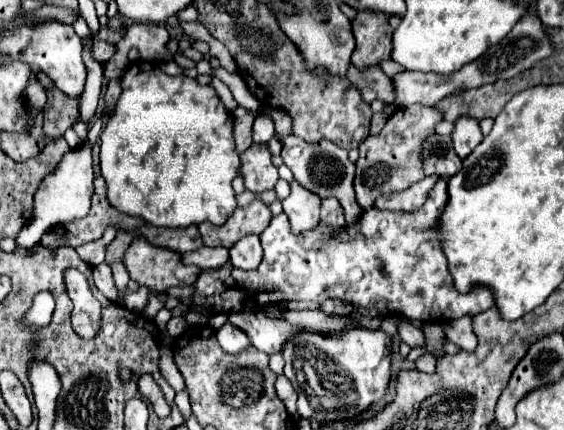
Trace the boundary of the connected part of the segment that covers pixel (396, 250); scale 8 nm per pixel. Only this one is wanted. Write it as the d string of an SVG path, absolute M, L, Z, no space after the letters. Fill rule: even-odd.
M439 177L435 187L431 189L425 205L417 213L395 213L395 211L379 211L371 207L369 211L363 211L359 223L355 227L343 227L339 231L331 227L317 225L315 229L293 235L289 229L287 215L281 213L273 217L271 225L261 233L261 245L263 245L263 261L255 271L237 271L235 267L227 265L219 271L205 271L199 275L195 283L195 295L185 301L185 305L199 303L199 307L211 307L215 313L229 313L243 309L245 301L235 305L231 309L231 279L257 279L259 283L257 291L267 291L279 295L279 301L325 301L325 299L343 299L355 307L377 307L381 315L405 315L407 319L417 321L447 321L447 319L459 319L465 315L477 315L481 311L487 311L493 307L491 291L487 287L475 287L475 291L469 291L467 295L455 291L453 279L447 271L447 259L441 251L441 242L437 239L426 240L421 237L421 231L425 227L433 227L437 223L439 211L443 211L447 199L447 177ZM385 265L387 273L383 275L379 267Z

